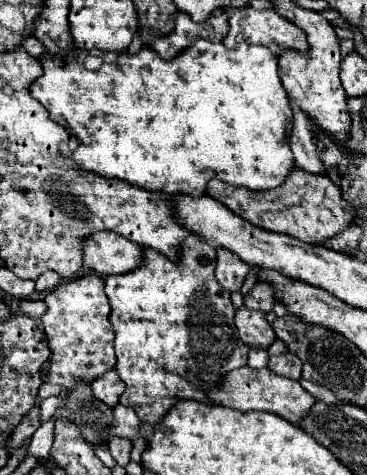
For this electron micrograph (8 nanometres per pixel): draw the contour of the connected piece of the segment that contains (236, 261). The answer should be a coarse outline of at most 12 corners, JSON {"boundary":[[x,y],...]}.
{"boundary":[[218,249],[216,279],[228,291],[240,289],[250,265]]}

